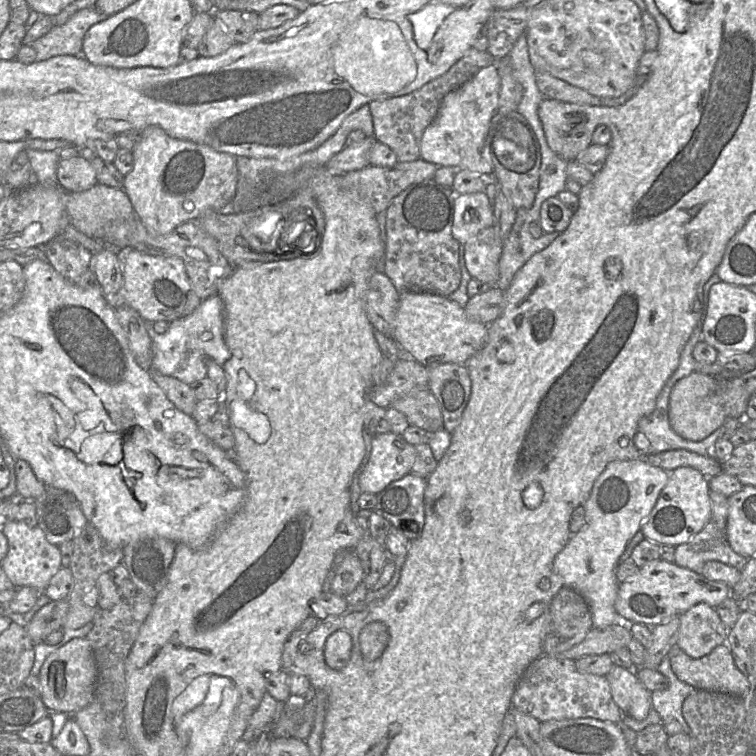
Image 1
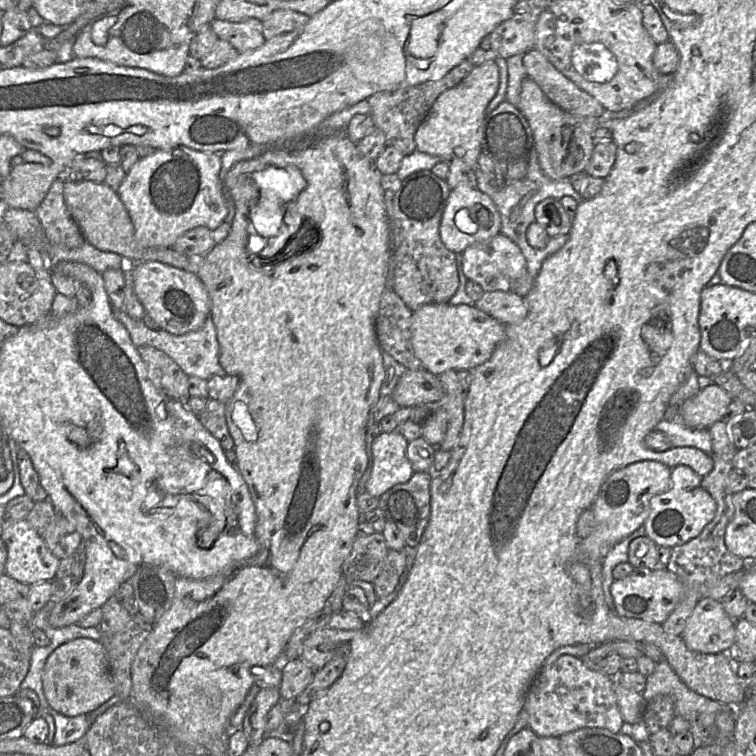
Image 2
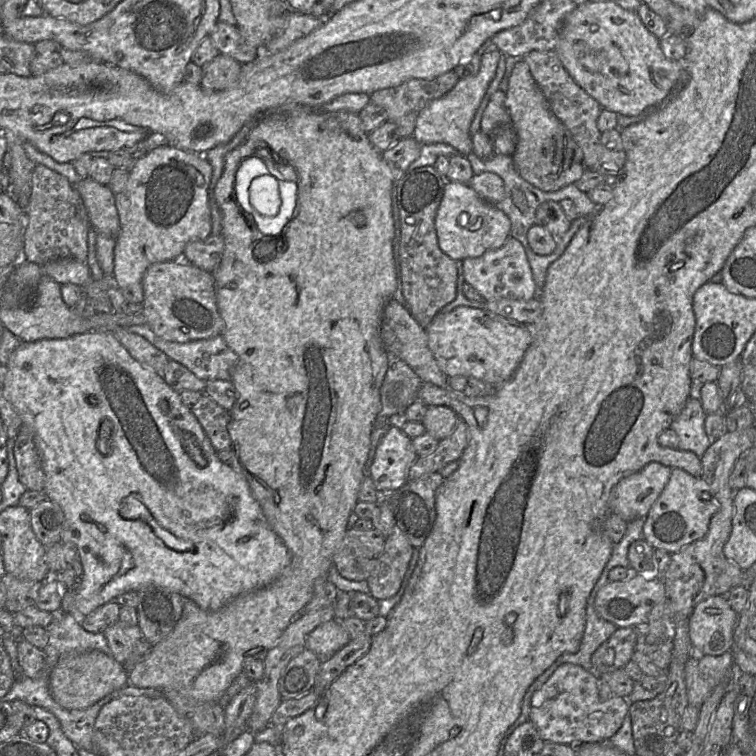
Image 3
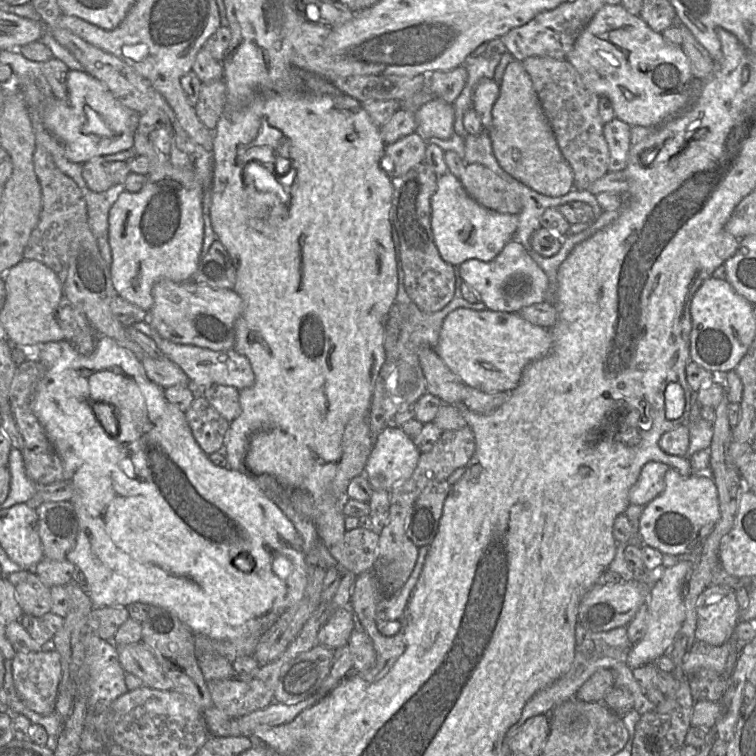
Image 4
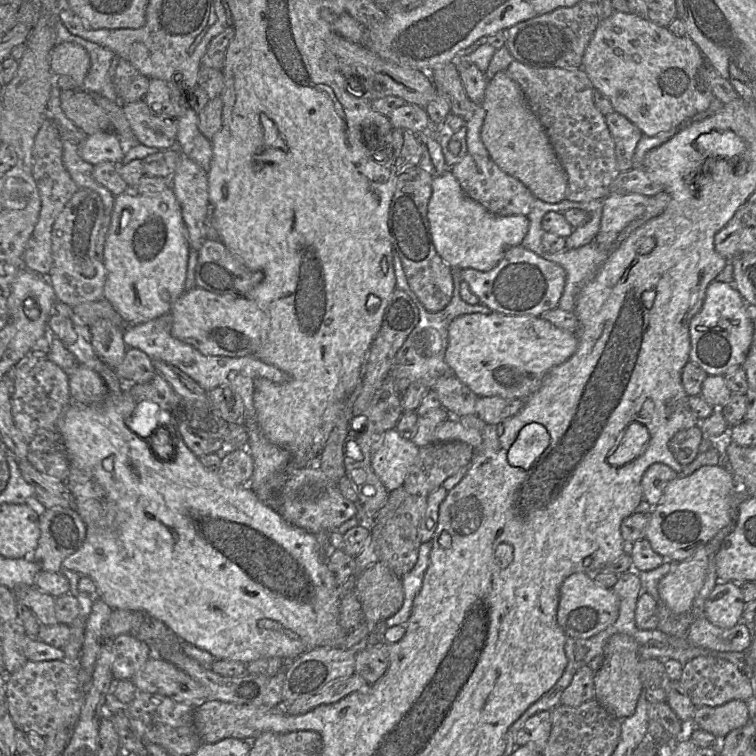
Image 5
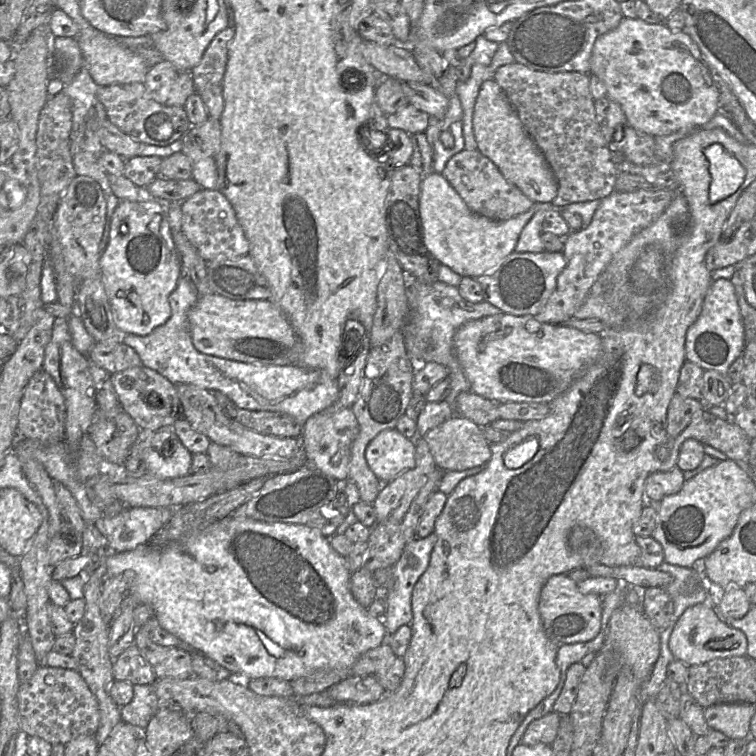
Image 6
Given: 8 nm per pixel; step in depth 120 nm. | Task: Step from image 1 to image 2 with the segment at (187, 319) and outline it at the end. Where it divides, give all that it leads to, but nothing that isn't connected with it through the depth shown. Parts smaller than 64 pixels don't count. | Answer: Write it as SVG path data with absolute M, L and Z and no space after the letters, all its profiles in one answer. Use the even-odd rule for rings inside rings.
M115 310L114 316L125 327L129 337L135 347L152 346L163 351L181 368L188 377L197 377L208 380L212 376L225 376L226 372L219 361L219 343L217 340L217 331L209 316L203 326L196 330L187 332L183 335L173 335L164 330L151 330L142 322L128 316L123 310Z

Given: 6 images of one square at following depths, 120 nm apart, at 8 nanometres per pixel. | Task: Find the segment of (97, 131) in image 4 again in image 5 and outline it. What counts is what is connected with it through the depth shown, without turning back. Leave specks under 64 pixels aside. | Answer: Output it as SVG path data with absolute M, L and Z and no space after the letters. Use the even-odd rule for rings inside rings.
M97 132L88 135L80 144L79 154L93 166L105 161L121 164L126 154L126 147L116 133Z

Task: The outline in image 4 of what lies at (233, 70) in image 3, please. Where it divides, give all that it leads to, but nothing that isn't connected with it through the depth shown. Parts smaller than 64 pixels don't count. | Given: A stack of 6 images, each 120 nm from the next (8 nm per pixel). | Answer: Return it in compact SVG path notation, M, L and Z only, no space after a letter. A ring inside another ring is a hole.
M222 79L202 83L200 95L195 104L196 113L204 125L215 130L223 112L226 99L226 84Z

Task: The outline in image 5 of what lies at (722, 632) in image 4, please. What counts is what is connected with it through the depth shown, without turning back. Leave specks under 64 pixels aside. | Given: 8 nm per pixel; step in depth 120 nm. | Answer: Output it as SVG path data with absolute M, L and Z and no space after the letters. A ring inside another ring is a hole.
M733 582L717 583L704 604L704 616L713 625L728 629L739 623L745 607L743 593Z

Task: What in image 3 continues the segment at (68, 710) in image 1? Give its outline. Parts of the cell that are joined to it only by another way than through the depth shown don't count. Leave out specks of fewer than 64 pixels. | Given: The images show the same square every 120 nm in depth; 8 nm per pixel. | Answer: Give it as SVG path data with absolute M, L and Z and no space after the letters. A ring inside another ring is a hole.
M98 650L71 653L61 657L49 675L51 695L65 709L88 708L127 684L128 674L124 665Z

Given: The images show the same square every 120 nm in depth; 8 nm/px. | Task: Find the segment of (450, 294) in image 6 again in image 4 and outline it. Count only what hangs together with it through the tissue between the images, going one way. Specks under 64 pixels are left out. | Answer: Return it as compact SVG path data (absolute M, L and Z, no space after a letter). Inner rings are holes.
M393 242L395 250L395 258L397 264L398 274L398 289L396 295L396 302L407 306L408 319L404 321L403 328L399 335L396 345L391 351L391 355L387 354L385 362L380 369L377 377L374 393L372 396L371 407L369 412L369 426L372 438L372 447L378 435L389 425L392 425L395 414L407 407L414 405L417 400L427 393L427 381L423 374L418 358L418 349L421 346L429 346L435 348L437 346L440 330L444 319L457 308L467 308L477 311L489 310L482 302L470 303L466 301L461 293L461 284L463 279L460 275L460 266L454 266L455 274L455 293L450 303L442 310L435 313L426 313L421 311L409 298L404 287L404 273L402 271L401 257L398 252L400 248L396 247Z

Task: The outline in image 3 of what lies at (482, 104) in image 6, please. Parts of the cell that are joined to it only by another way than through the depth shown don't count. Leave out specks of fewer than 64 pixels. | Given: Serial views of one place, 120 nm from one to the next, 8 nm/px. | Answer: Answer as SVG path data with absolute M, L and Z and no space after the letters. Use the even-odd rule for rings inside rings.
M519 60L510 75L505 107L517 137L512 159L520 176L536 188L554 192L575 183L585 171L583 152L563 123L553 114L528 65Z

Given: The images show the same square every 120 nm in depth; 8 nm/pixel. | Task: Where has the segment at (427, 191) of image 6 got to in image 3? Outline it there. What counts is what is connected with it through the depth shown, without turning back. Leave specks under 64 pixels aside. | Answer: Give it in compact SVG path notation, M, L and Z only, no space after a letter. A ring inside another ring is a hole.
M446 180L442 200L436 212L435 230L438 246L451 259L464 260L483 255L487 250L501 247L510 237L508 216L482 199L469 184ZM466 213L470 224L461 225L459 217Z

